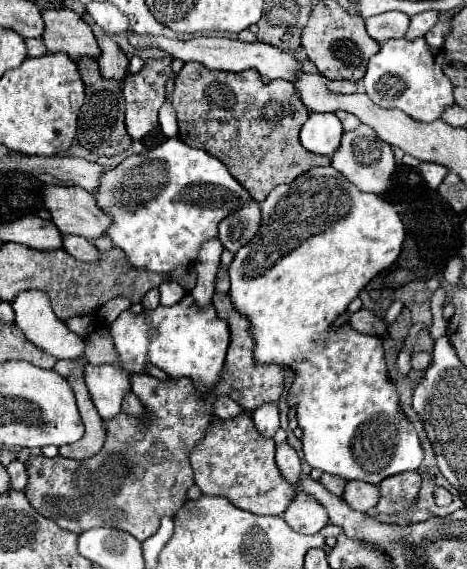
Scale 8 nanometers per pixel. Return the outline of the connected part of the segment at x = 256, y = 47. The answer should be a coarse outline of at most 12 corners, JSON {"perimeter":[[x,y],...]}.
{"perimeter":[[128,31],[154,47],[208,69],[256,69],[264,81],[294,81],[300,65],[260,41],[166,39]]}

